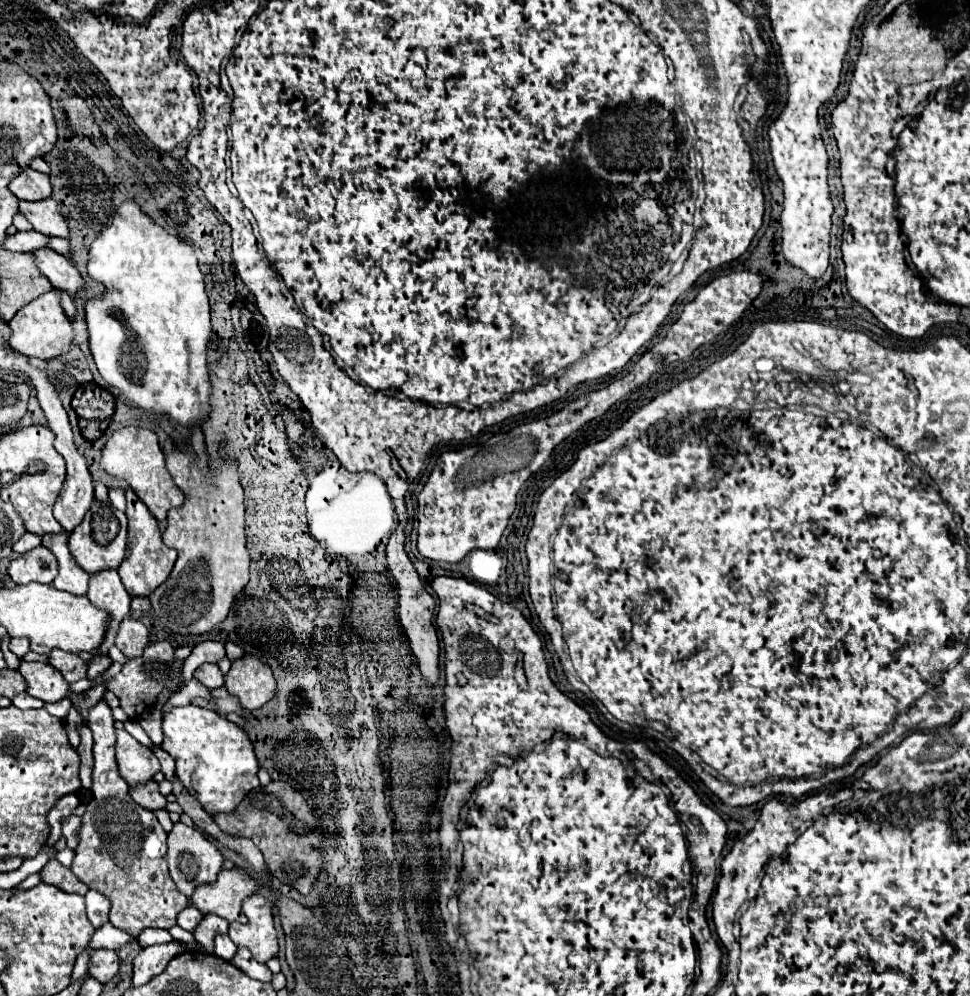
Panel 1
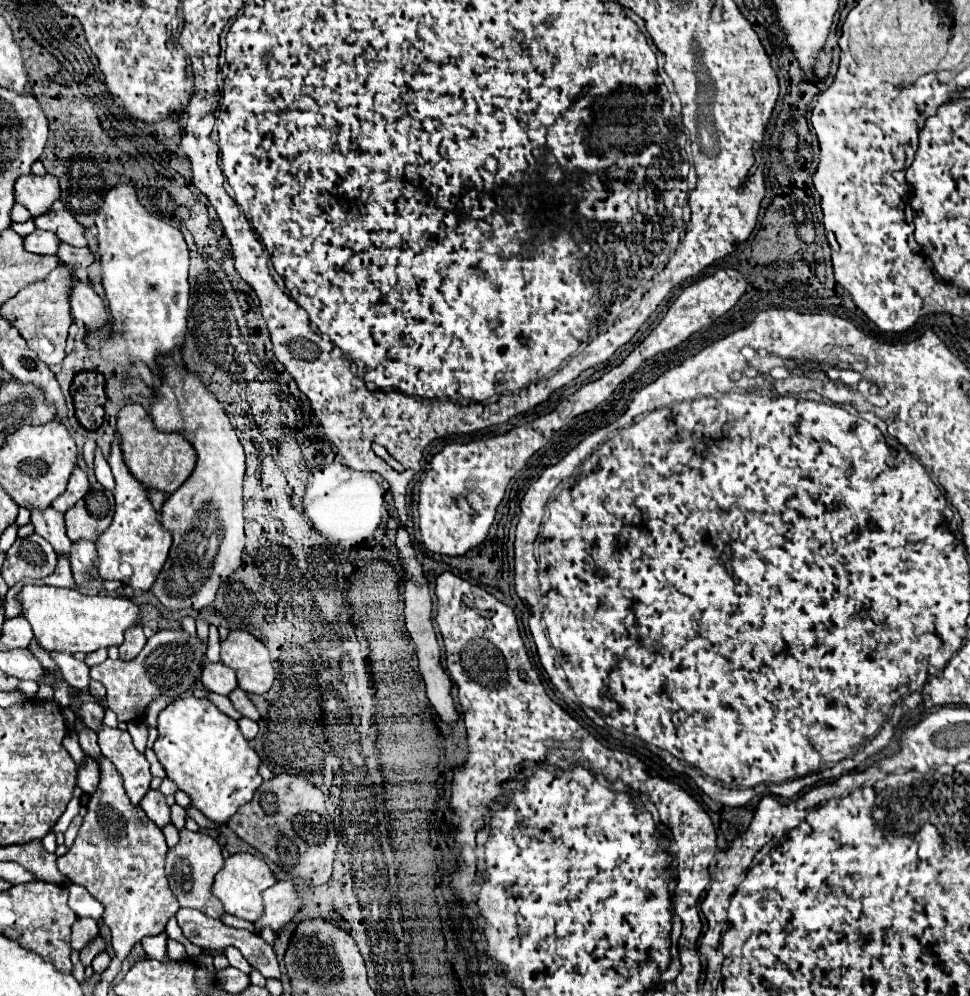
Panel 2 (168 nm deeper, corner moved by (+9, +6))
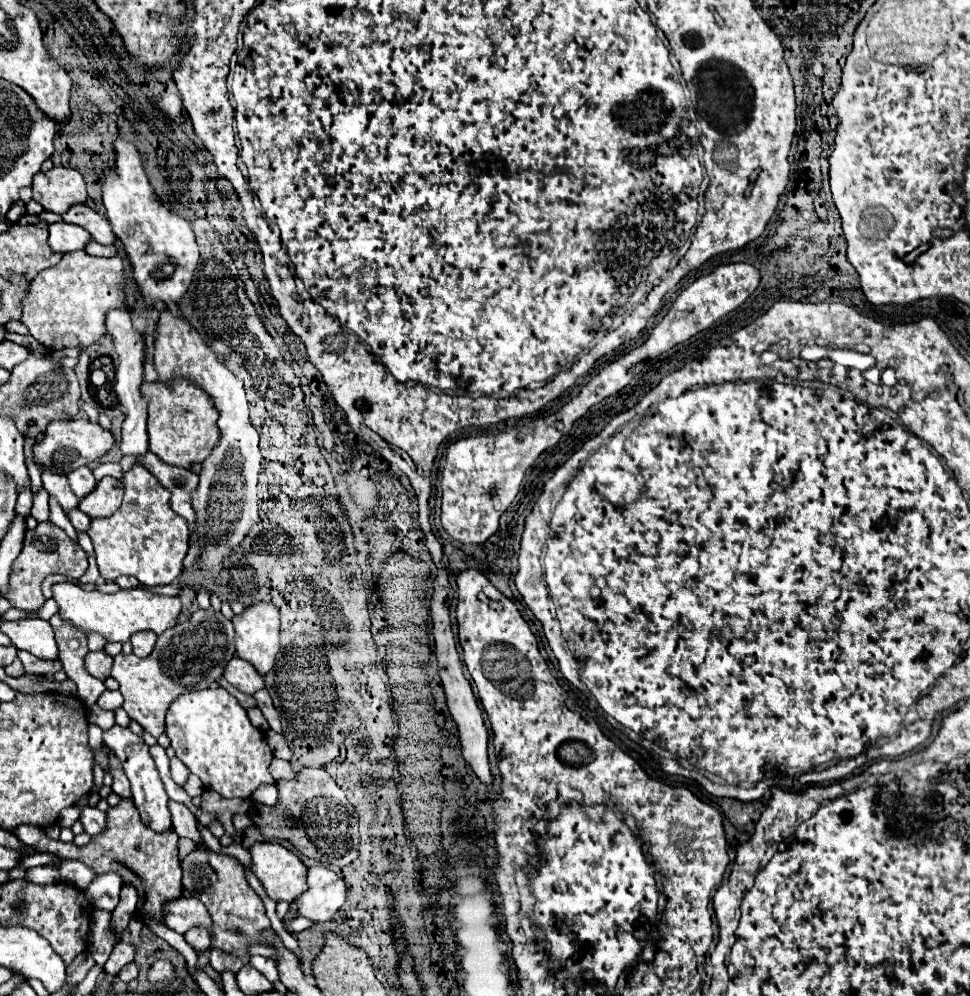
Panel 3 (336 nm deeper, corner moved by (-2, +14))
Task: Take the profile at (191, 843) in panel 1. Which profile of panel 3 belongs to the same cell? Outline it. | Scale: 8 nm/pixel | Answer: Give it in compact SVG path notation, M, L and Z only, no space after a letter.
M196 848L182 862L182 874L184 888L206 906L212 918L210 966L216 972L238 974L238 970L250 962L248 948L254 944L266 944L262 934L270 928L264 904L258 894L248 886L242 864L232 856L216 854L206 848Z

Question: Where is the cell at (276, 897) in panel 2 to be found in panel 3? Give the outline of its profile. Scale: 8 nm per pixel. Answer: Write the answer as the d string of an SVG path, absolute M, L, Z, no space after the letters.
M314 866L308 870L308 890L296 898L300 916L314 922L332 920L346 900L346 884L336 872L326 866Z

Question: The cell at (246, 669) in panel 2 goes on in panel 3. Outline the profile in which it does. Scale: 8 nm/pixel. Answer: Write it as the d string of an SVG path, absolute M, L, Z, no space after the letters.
M254 602L248 608L244 608L244 612L240 616L232 618L234 622L234 630L236 630L236 656L248 660L250 664L254 664L254 668L260 674L266 674L272 670L274 662L276 662L276 654L280 650L278 644L278 632L280 632L280 612L272 602Z

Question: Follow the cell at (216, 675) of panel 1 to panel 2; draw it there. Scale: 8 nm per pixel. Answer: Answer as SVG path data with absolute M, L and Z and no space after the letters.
M207 662L203 666L203 684L211 692L227 696L237 686L237 680L235 680L235 672L231 668L227 668L225 664Z

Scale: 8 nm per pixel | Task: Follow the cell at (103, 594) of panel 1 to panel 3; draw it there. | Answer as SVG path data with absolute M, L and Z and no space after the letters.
M74 508L74 510L70 510L68 514L66 514L68 518L70 518L70 522L74 524L74 528L78 530L78 532L86 532L88 530L88 524L90 524L90 518L80 510L80 508Z

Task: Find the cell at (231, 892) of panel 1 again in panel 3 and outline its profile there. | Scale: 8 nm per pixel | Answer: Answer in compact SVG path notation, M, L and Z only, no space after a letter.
M262 842L250 848L252 872L262 882L270 898L292 902L308 888L306 872L308 868L300 858L278 842Z

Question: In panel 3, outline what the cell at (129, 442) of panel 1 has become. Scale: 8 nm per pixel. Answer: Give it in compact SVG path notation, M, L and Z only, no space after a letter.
M180 376L172 378L166 386L164 382L150 382L142 386L142 394L148 396L148 438L150 450L160 456L162 462L170 466L190 468L194 462L204 462L214 444L218 442L218 410L212 398L190 380Z

